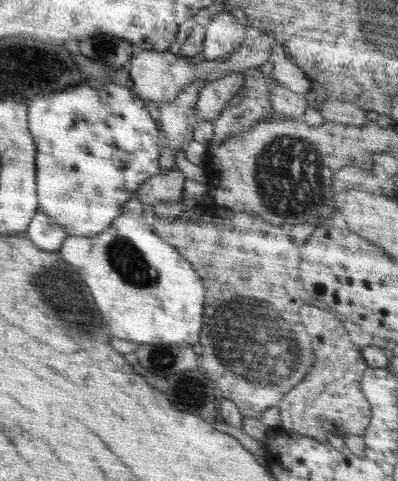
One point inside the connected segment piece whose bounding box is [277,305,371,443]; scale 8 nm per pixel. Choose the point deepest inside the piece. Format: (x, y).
(329, 399)

